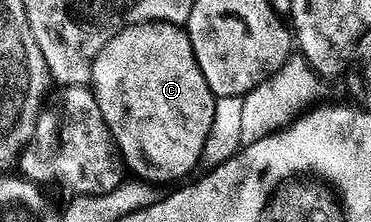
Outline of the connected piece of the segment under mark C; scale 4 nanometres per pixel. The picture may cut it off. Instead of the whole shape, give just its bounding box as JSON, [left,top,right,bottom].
[89,20,217,186]

